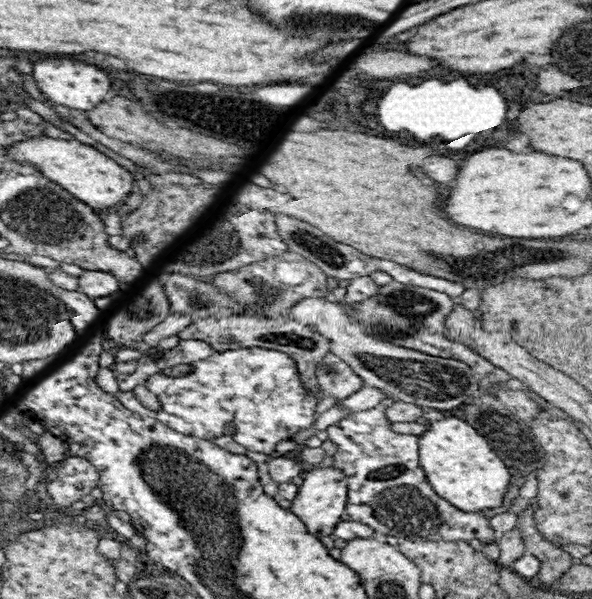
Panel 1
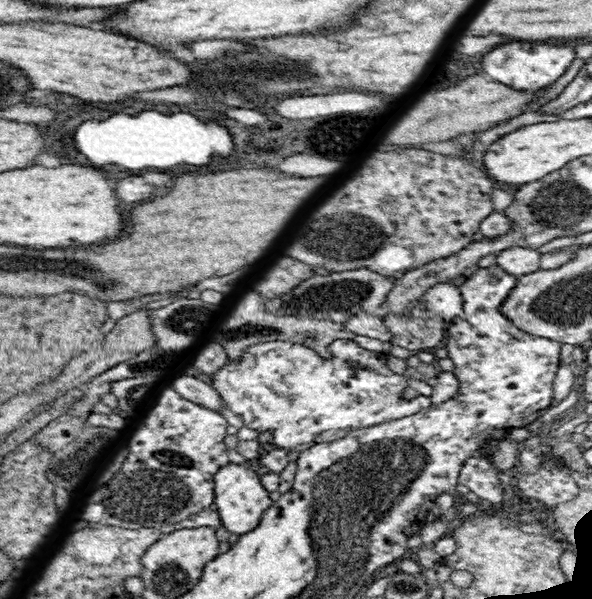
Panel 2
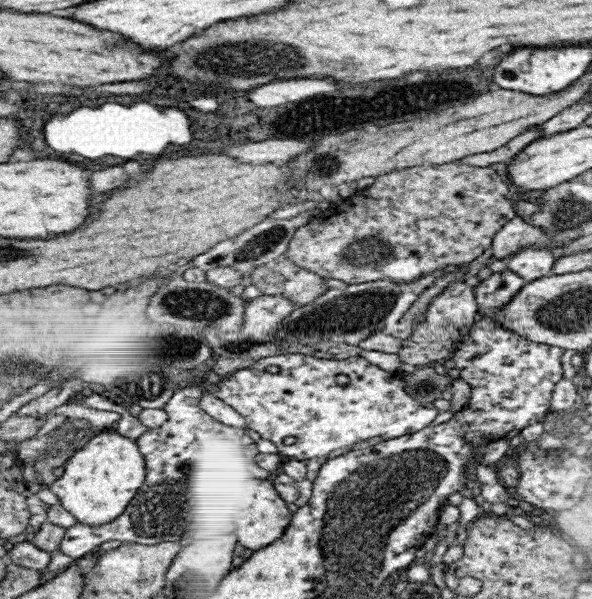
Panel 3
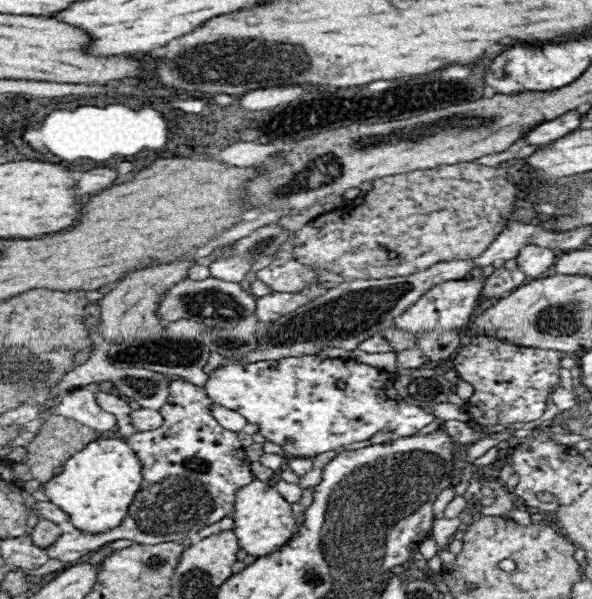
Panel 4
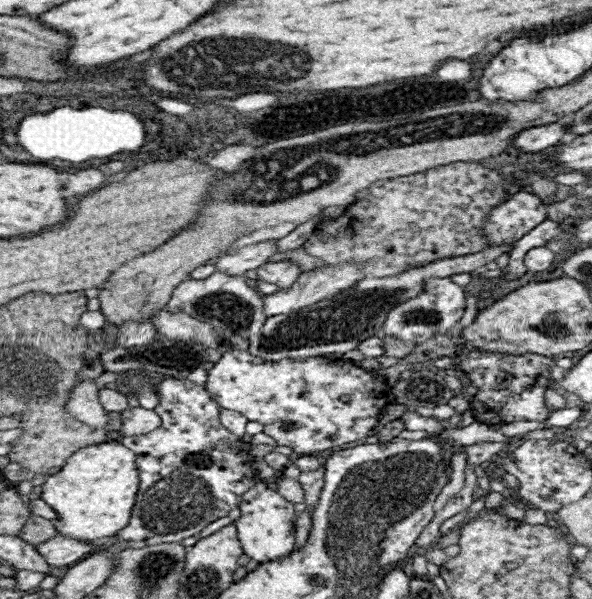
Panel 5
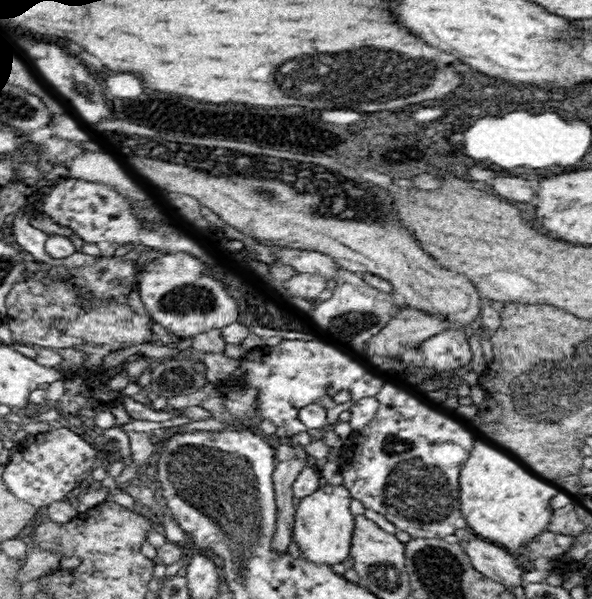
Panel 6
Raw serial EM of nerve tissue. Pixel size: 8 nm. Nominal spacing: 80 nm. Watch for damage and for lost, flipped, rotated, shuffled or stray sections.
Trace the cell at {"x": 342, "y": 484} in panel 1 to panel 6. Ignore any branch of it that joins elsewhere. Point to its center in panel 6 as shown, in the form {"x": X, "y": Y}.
{"x": 324, "y": 527}

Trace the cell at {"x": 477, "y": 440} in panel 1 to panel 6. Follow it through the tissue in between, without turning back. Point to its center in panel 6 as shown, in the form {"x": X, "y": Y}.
{"x": 507, "y": 495}

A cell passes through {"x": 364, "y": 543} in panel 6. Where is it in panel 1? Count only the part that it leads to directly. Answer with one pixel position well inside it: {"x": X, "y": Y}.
{"x": 390, "y": 579}

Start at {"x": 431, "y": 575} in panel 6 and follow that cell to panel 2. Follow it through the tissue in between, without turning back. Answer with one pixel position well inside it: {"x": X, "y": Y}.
{"x": 89, "y": 568}

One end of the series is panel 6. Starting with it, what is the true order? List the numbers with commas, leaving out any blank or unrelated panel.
6, 5, 4, 3, 2, 1

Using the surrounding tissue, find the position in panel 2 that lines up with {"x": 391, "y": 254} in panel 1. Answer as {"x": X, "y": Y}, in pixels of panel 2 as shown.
{"x": 196, "y": 276}

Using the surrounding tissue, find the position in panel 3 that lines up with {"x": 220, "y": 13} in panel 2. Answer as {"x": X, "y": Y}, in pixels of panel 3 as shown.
{"x": 208, "y": 3}

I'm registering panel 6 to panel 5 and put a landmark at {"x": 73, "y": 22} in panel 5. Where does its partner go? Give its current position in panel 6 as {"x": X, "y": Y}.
{"x": 515, "y": 25}

